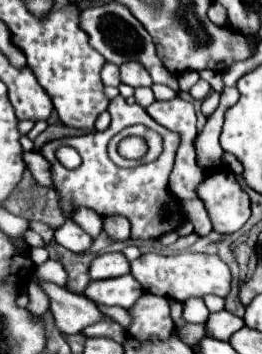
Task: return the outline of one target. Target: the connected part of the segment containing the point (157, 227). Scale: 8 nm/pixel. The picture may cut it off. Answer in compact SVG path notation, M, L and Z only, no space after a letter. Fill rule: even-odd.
M117 95L109 103L107 111L111 113L111 123L105 131L87 133L81 137L57 139L57 141L47 143L41 149L41 155L45 159L49 159L53 165L53 181L55 181L57 193L61 195L61 205L65 209L65 215L69 217L73 205L85 205L103 217L113 215L113 213L125 215L131 221L131 239L147 239L149 241L149 239L157 239L165 231L175 231L185 217L179 209L179 201L167 193L167 179L169 179L169 173L173 169L173 159L175 159L177 145L179 145L179 135L157 125L141 105L137 105L137 103L129 105L121 95ZM130 119L133 119L133 123ZM135 123L147 125L163 137L163 155L153 163L139 165L133 169L121 169L107 157L107 143L111 137L117 135L117 131L122 131L127 125L135 125ZM63 145L77 149L77 153L83 153L83 157L81 157L83 165L79 165L73 171L65 169L59 163L59 159L55 157L55 151Z

